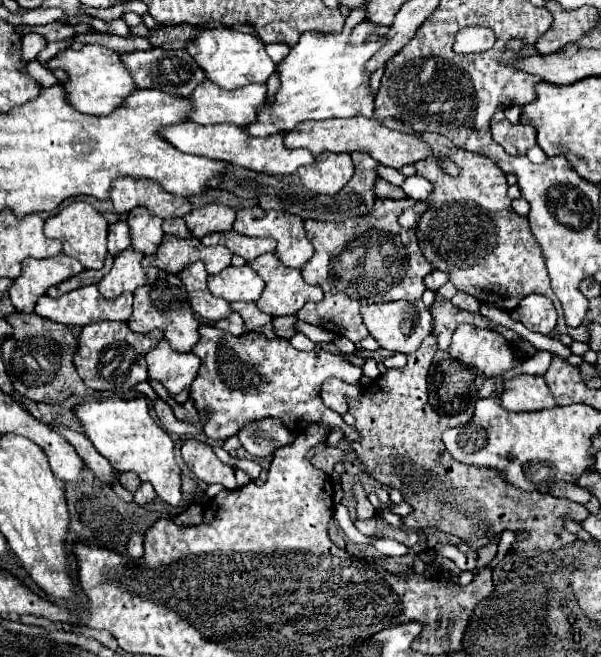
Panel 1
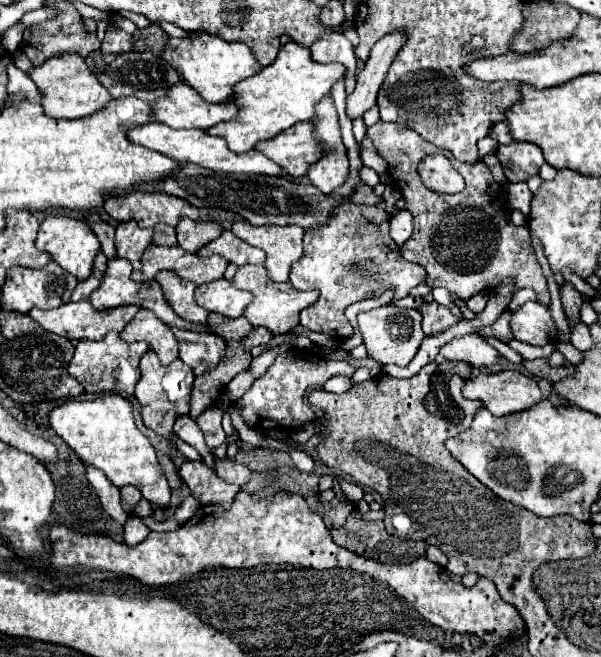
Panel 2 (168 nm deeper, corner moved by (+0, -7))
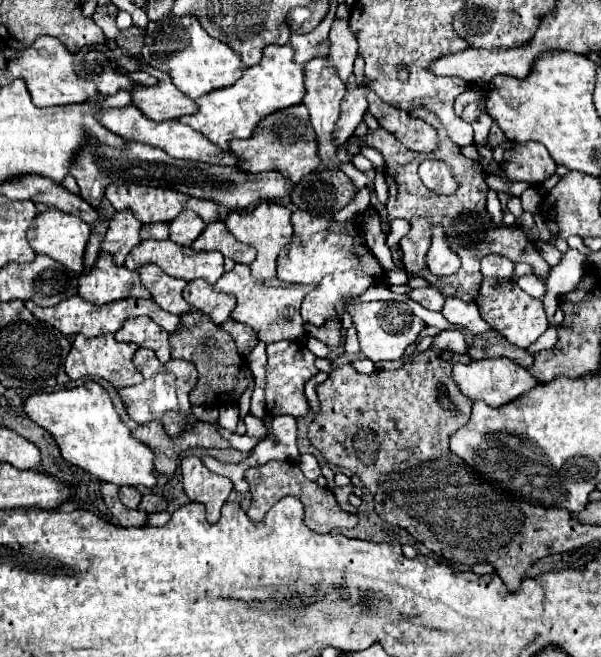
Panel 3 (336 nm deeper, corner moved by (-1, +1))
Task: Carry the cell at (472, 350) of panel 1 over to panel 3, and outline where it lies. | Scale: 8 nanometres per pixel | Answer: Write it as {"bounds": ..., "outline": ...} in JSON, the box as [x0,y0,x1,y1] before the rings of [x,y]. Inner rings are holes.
{"bounds":[433,330,467,354],"outline":[[[445,330],[439,336],[433,338],[433,346],[439,350],[451,350],[457,354],[465,354],[467,352],[467,342],[463,338],[461,332],[457,330]]]}

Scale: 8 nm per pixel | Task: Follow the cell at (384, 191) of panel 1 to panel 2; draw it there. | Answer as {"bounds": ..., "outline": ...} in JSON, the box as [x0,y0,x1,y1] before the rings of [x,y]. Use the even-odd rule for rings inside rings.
{"bounds":[352,184,382,206],"outline":[[[360,184],[360,188],[356,190],[356,196],[352,196],[352,202],[356,202],[356,204],[368,204],[368,206],[378,204],[380,200],[382,200],[382,196],[378,196],[374,192],[374,188],[370,188],[366,184]]]}

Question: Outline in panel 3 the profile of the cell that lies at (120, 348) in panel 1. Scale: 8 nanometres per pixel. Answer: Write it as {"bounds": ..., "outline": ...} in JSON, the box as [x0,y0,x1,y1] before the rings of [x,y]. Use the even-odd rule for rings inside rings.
{"bounds":[65,334,141,388],"outline":[[[103,334],[103,336],[95,336],[95,338],[85,338],[85,336],[75,336],[71,352],[65,360],[65,372],[71,380],[79,380],[79,378],[103,378],[109,384],[113,384],[115,388],[121,386],[131,386],[141,382],[141,374],[133,368],[133,354],[137,350],[137,344],[121,344],[113,338],[113,334]]]}

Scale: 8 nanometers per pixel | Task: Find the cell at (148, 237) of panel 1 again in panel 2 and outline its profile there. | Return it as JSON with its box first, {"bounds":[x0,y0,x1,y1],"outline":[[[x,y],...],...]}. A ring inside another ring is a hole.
{"bounds":[116,220,152,270],"outline":[[[136,220],[120,222],[116,226],[116,252],[120,258],[132,262],[134,270],[142,268],[142,254],[152,244],[152,228],[140,228]]]}

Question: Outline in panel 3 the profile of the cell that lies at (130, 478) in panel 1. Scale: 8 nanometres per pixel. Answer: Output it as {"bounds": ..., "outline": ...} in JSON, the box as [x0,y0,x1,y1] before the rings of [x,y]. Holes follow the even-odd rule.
{"bounds":[119,486,141,510],"outline":[[[121,486],[121,488],[119,488],[119,500],[121,500],[127,508],[135,510],[135,508],[139,506],[139,502],[141,502],[141,494],[139,494],[133,486]]]}

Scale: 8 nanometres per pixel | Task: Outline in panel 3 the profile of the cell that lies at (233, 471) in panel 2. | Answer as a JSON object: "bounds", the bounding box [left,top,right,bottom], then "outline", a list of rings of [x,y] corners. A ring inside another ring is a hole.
{"bounds":[245,460,359,534],"outline":[[[283,460],[283,462],[267,462],[265,466],[259,466],[259,468],[251,468],[249,472],[245,472],[247,480],[249,480],[249,486],[251,486],[251,494],[253,494],[253,502],[251,502],[251,508],[247,510],[247,516],[251,518],[251,522],[261,522],[267,514],[267,510],[279,502],[281,498],[285,496],[295,496],[303,502],[303,508],[305,508],[305,524],[317,532],[317,534],[329,534],[329,532],[335,532],[339,528],[355,528],[359,524],[359,516],[351,516],[351,514],[345,514],[339,510],[337,502],[335,502],[335,496],[331,490],[327,488],[319,488],[315,482],[307,480],[303,476],[303,472],[299,470],[297,462],[289,462],[289,460]]]}

